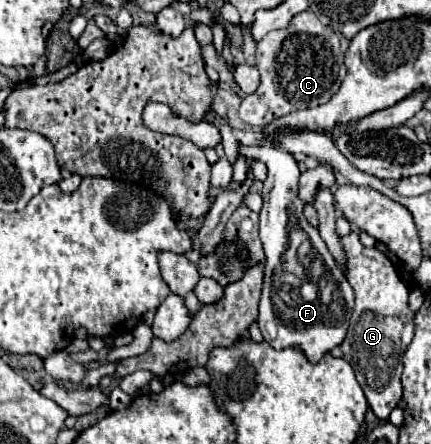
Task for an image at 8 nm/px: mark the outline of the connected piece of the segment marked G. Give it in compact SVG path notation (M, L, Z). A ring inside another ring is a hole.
M352 230L342 238L348 258L348 282L356 294L356 306L340 348L344 360L354 368L370 408L380 420L388 420L388 414L402 400L402 354L414 338L414 314L408 308L408 288L398 278L392 262L380 250L362 246L358 236L360 230Z

